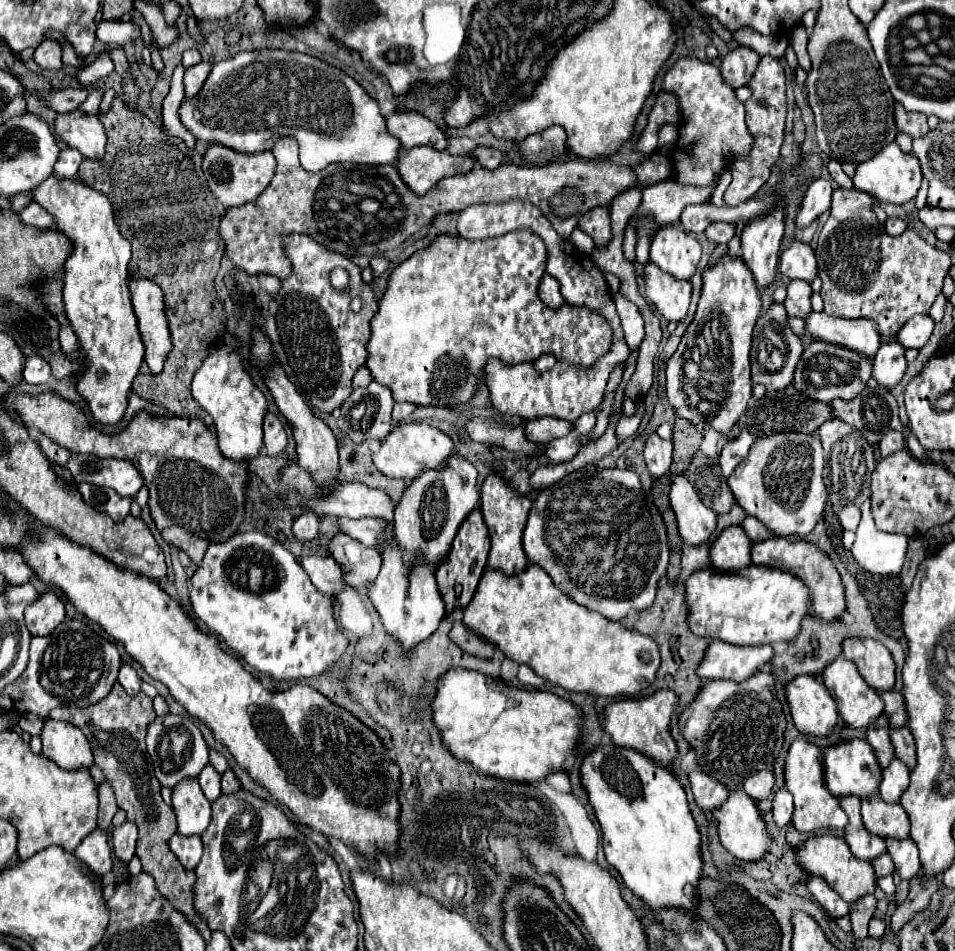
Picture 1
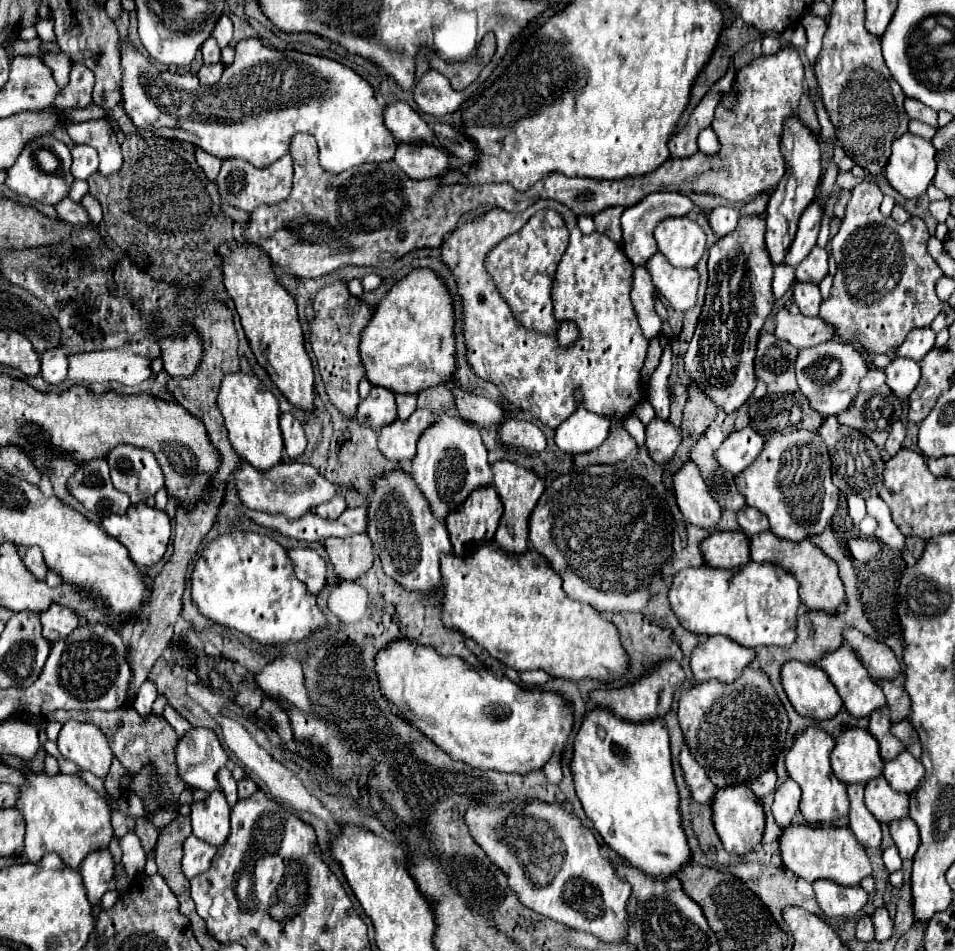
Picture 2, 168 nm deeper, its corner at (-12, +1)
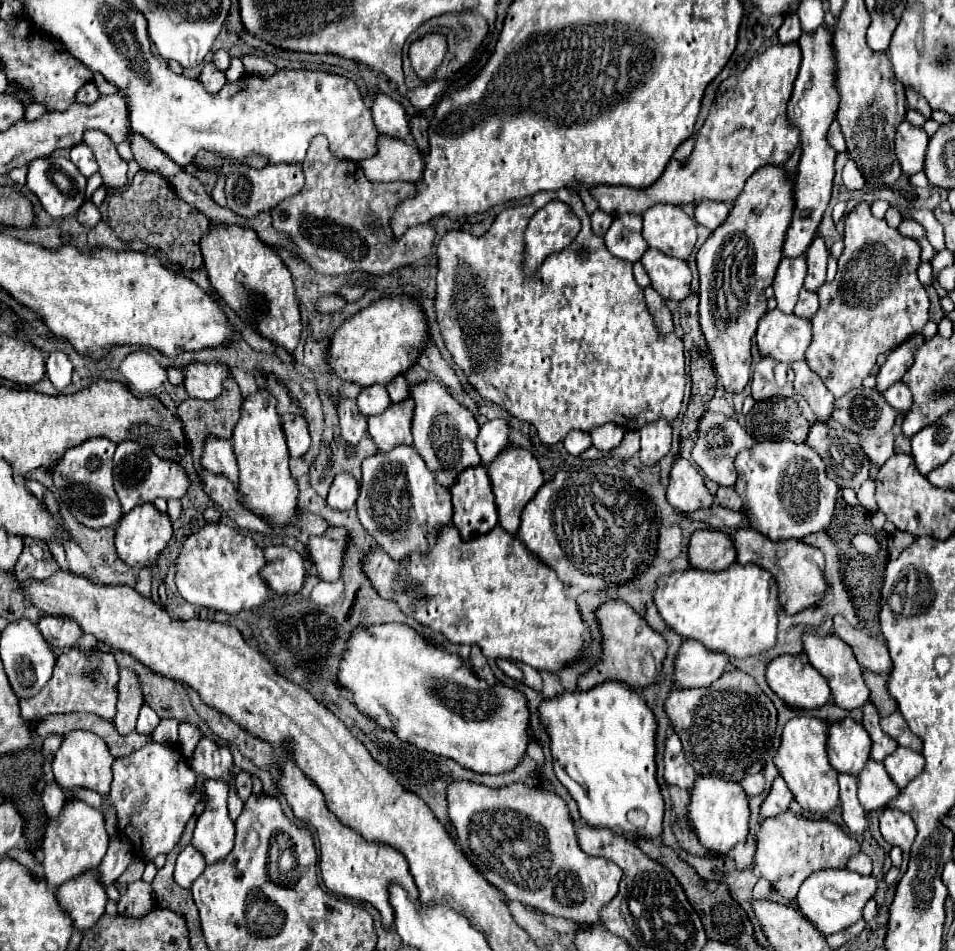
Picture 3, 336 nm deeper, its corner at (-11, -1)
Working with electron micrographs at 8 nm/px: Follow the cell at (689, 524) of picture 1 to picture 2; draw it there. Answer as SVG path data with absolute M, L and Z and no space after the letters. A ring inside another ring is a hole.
M694 462L684 464L676 472L674 490L676 490L678 508L690 524L710 530L720 522L722 508L710 496L708 488L700 476L700 470Z

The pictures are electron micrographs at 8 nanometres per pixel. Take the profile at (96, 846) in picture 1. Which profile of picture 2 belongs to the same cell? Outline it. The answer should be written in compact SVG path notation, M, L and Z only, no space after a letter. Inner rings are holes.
M108 848L90 852L80 864L80 874L84 878L84 886L88 890L88 898L92 904L98 904L102 894L108 890L110 880L114 878L114 858Z

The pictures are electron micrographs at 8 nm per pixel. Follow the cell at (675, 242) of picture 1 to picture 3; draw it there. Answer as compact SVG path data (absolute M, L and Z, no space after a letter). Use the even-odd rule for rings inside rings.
M655 204L643 214L643 238L651 248L661 250L673 258L687 258L697 240L695 222L671 204Z

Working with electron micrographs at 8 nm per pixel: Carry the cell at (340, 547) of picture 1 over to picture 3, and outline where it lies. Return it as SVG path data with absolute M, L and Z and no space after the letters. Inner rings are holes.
M329 528L319 536L309 536L307 552L319 580L323 582L339 580L345 542L347 542L347 532L343 528Z

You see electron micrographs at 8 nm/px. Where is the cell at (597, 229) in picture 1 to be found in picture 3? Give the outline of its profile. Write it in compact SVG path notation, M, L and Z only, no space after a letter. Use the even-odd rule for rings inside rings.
M595 210L591 214L591 228L593 228L593 232L599 234L599 236L605 236L607 228L611 226L611 220L613 220L613 216L607 216L603 210Z

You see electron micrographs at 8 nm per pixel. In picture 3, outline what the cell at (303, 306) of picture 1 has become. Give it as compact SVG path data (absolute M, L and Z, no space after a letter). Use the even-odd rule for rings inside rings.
M341 400L337 406L341 420L341 436L349 444L359 444L359 440L367 434L367 416L361 416L355 408L355 400Z

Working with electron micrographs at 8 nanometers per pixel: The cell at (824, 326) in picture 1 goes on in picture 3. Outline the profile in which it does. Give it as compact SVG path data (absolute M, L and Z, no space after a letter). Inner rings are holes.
M781 310L767 312L757 328L757 348L761 356L771 356L777 362L795 362L805 358L805 350L811 344L811 322L797 318L795 314L783 314Z

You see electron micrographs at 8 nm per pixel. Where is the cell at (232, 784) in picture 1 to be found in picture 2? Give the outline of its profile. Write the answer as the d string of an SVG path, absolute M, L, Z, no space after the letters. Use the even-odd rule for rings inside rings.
M242 778L242 780L238 782L238 798L248 798L248 796L252 796L256 790L258 790L258 786L256 786L250 778Z

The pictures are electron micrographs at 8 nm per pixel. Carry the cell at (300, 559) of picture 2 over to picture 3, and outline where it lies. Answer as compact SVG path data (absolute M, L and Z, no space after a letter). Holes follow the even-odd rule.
M267 546L263 554L267 564L259 574L265 584L277 594L297 594L307 574L305 558L285 546Z

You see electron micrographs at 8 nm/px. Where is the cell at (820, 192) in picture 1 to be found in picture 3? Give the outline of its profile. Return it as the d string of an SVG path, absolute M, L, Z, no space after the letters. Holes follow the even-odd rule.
M783 258L779 268L777 268L777 276L773 280L773 290L775 290L775 300L777 300L777 308L785 314L791 314L795 304L797 304L797 296L803 288L803 280L805 280L805 258Z

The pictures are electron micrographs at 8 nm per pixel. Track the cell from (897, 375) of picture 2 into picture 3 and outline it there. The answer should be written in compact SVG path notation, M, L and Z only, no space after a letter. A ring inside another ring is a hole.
M903 382L893 384L893 386L891 386L883 396L885 396L887 404L889 404L895 412L899 412L899 414L909 412L909 410L911 410L911 406L913 406L911 392L909 392L909 388L907 388Z

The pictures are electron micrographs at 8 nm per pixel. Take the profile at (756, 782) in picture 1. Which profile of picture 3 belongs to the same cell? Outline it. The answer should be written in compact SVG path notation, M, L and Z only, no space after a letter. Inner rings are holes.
M757 772L757 774L747 774L743 780L739 780L741 788L745 790L747 796L757 796L763 792L765 788L765 780L763 780L763 774Z

